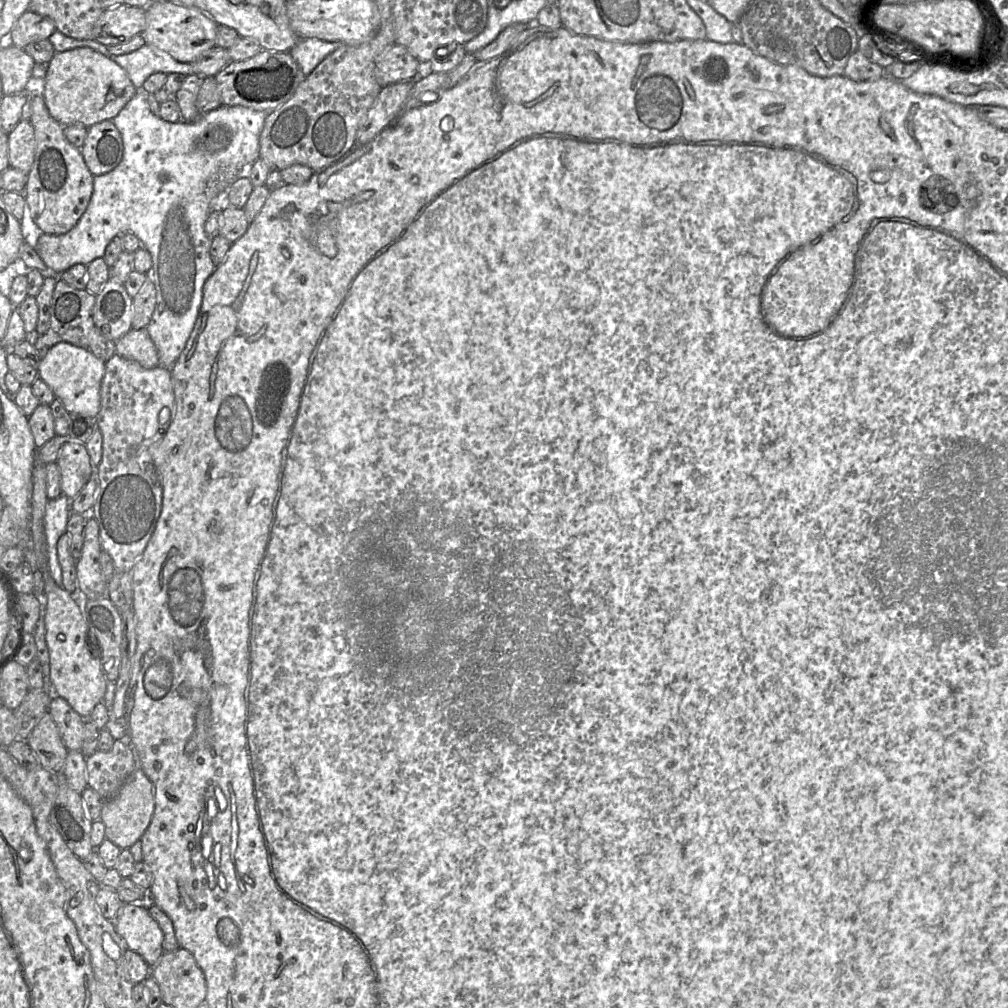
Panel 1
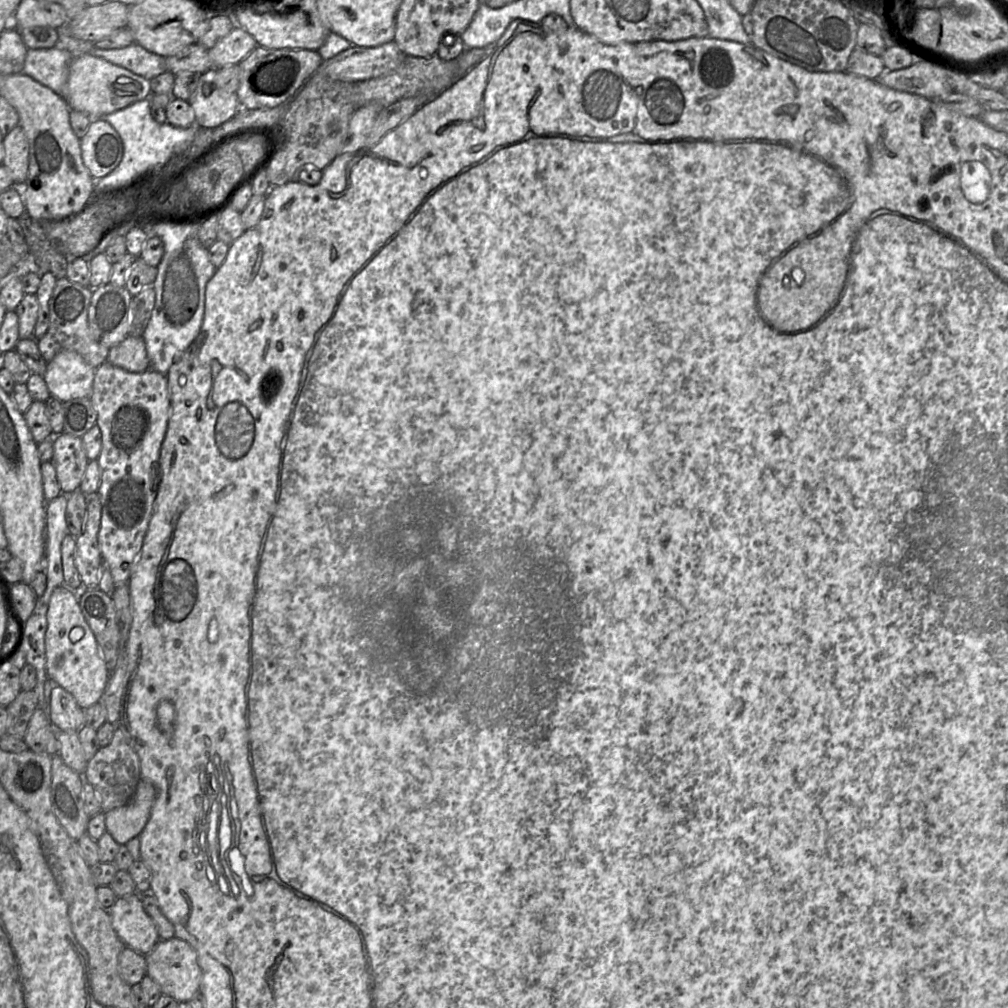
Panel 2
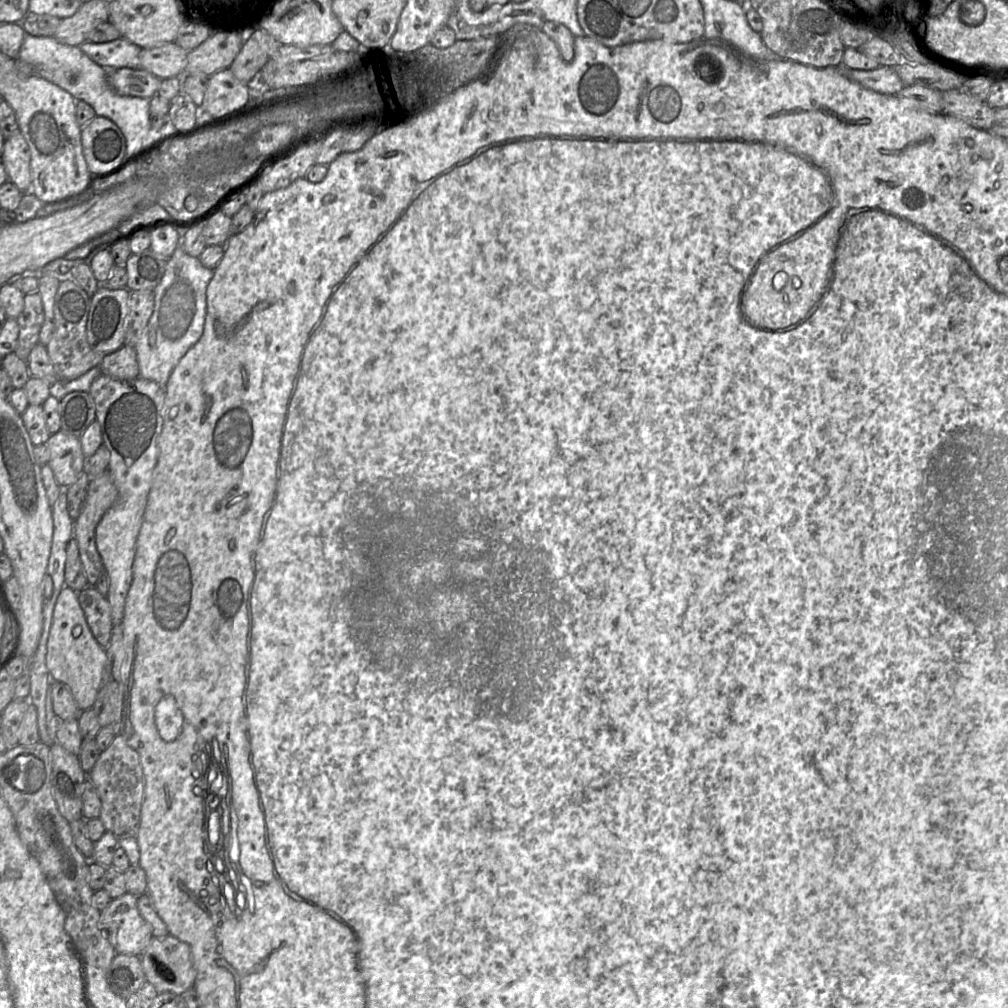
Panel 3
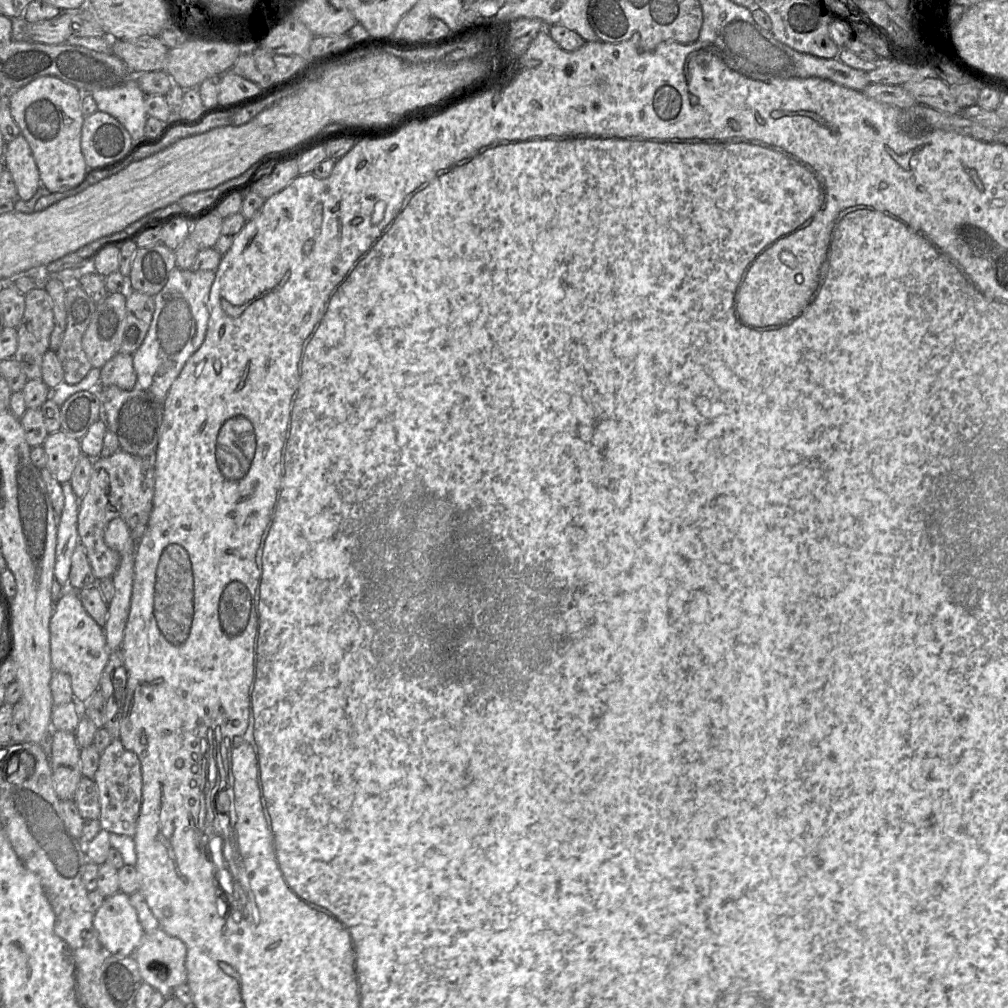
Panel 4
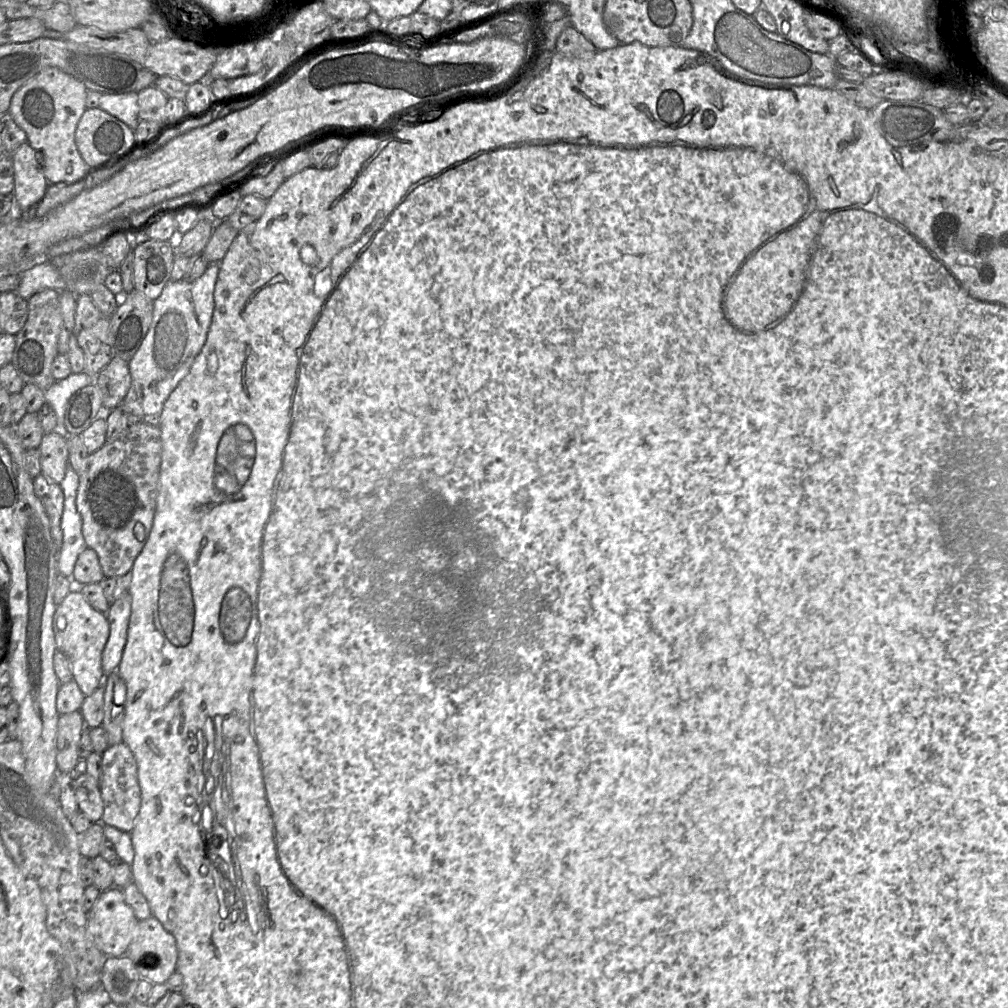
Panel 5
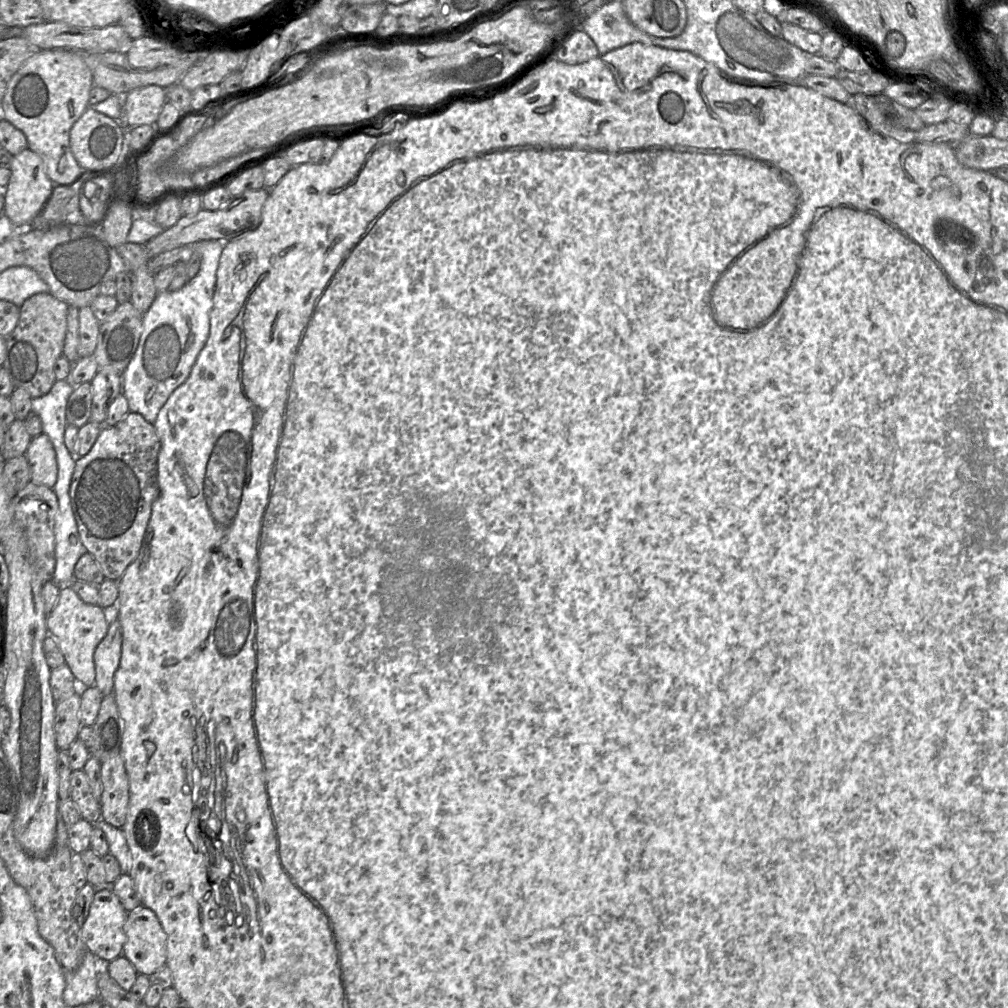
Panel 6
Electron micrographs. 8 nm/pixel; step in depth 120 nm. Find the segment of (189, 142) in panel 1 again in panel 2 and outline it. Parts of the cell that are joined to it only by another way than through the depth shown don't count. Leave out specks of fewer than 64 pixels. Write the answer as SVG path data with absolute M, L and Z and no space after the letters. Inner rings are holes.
M150 98L137 101L126 108L97 118L107 121L117 131L123 144L123 156L119 165L112 172L94 180L94 196L101 195L102 192L111 193L122 190L151 168L163 165L175 151L187 150L191 153L199 153L211 142L239 128L279 123L288 104L289 102L285 102L273 108L239 108L230 120L214 128L202 128L196 125L179 128L167 122L159 124L151 116ZM158 223L143 227L149 235L158 236L164 247L164 254L157 266L157 276L153 283L155 305L150 321L142 335L150 369L167 374L174 361L197 337L203 322L205 308L205 288L217 267L210 260L206 249L198 238L199 224L174 225Z

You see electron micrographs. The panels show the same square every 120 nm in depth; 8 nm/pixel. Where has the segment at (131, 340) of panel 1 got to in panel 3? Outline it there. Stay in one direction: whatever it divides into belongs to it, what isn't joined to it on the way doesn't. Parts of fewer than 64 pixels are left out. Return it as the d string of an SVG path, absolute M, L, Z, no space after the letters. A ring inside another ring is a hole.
M123 345L117 351L102 357L99 364L101 374L119 380L139 377L139 365L134 347Z

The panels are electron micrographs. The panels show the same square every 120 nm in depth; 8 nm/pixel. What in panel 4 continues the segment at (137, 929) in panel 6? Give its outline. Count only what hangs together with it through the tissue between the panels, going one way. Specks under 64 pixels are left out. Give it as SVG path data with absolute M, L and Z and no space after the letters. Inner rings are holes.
M161 928L147 931L133 954L143 982L162 993L187 983L186 955L186 945Z

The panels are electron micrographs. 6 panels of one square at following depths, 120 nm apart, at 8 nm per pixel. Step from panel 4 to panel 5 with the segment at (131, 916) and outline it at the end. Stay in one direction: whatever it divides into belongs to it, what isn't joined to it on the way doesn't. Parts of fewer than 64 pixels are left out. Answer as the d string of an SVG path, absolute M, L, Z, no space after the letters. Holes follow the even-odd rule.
M111 887L101 894L88 911L88 933L95 946L107 956L124 956L133 941L138 925L132 908L126 903L123 889Z

